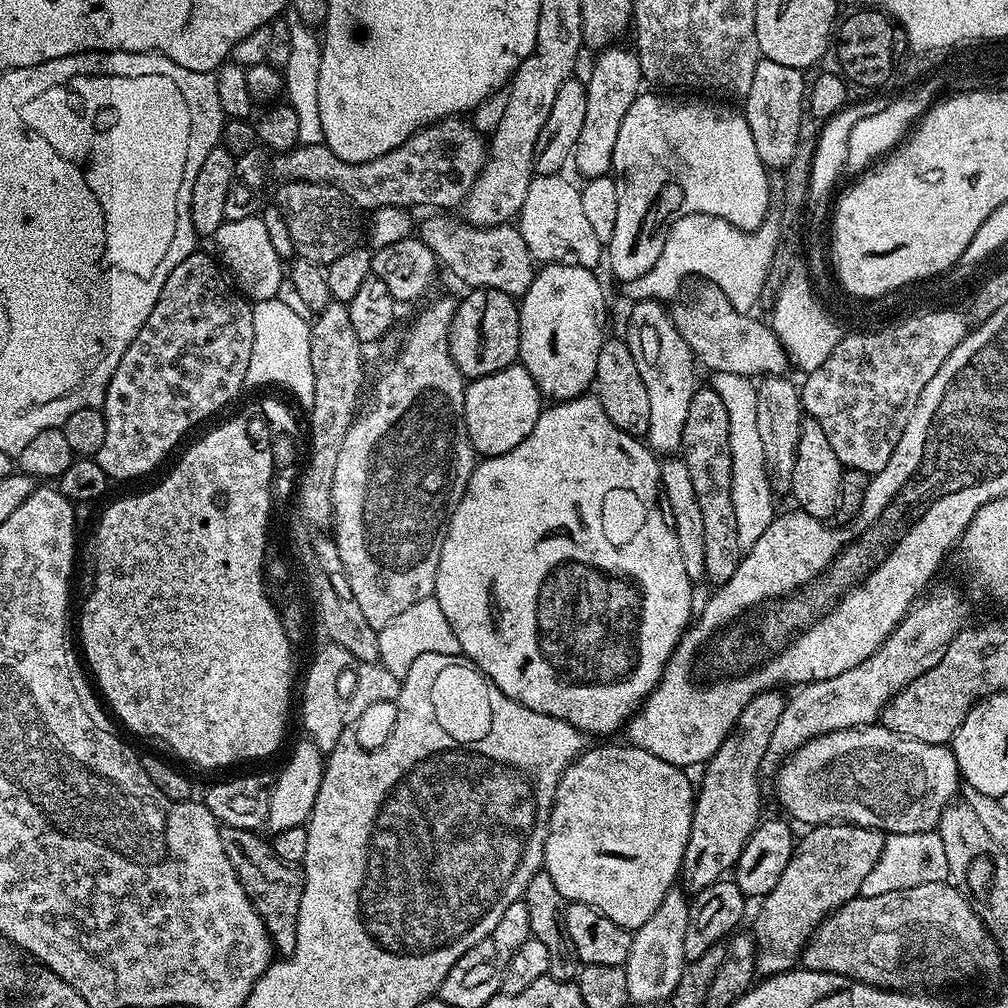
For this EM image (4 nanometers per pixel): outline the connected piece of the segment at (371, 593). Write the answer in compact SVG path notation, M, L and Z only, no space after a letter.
M444 296L413 322L396 361L381 374L376 384L376 397L368 413L357 415L352 421L334 470L332 515L338 554L366 622L377 630L394 622L394 618L414 606L414 602L422 602L435 593L446 521L478 463L477 453L472 451L468 441L468 431L464 429L466 380L452 361L448 345L448 330L452 327L456 305L455 299Z

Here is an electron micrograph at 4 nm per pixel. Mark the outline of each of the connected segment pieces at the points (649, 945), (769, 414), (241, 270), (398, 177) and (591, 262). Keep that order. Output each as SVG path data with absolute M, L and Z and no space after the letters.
M673 890L642 922L640 928L632 932L630 954L626 958L623 970L626 974L626 990L629 1001L635 1004L656 1004L659 1000L667 1001L672 995L674 986L678 986L678 978L682 978L684 959L684 935L688 921L689 897L683 891Z
M784 376L763 377L757 384L759 386L756 390L756 432L754 436L762 442L762 458L773 493L788 494L792 491L792 471L802 419L800 390L795 383L792 384Z
M255 215L246 219L224 221L214 237L220 252L219 259L238 287L240 294L249 301L275 299L284 284L284 262L274 252L270 236L260 218Z
M448 116L444 120L436 120L426 125L420 131L410 136L402 146L374 158L370 162L351 164L338 154L328 149L323 144L300 144L290 152L279 153L271 161L270 172L273 177L281 176L281 181L301 180L302 182L318 182L328 184L331 188L337 188L357 209L368 208L375 210L382 207L398 207L407 210L414 209L415 204L425 204L428 210L448 210L461 205L468 196L469 190L479 178L480 171L486 159L486 140L479 130L475 128L473 121L460 116Z
M564 174L533 175L526 190L526 202L522 202L518 213L518 227L533 261L577 264L593 270L599 269L599 264L602 264L602 241L595 236L594 229L586 219L580 188L572 185Z

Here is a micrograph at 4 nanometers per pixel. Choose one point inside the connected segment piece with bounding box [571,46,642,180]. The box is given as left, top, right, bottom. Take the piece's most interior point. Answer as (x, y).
(612, 89)

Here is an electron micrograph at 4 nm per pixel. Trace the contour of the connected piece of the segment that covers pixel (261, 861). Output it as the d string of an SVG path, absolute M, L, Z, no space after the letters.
M221 827L220 837L226 850L226 858L230 858L230 866L234 866L236 877L242 882L250 902L261 918L272 939L273 949L281 957L294 954L294 946L298 942L298 910L302 902L304 882L301 873L293 865L279 860L272 852L271 843L260 837L259 831L251 828Z

